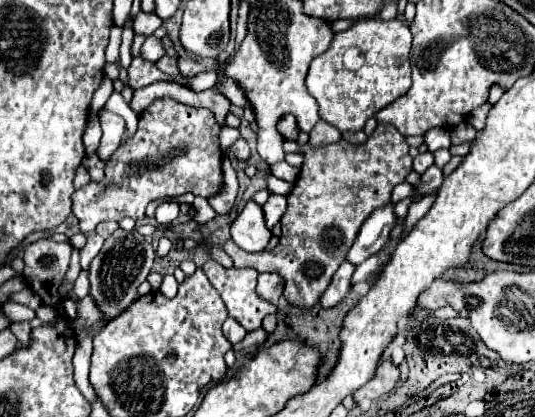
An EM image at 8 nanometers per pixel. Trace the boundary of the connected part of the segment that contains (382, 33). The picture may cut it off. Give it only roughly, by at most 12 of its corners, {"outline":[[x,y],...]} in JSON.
{"outline":[[361,19],[305,85],[319,117],[361,131],[411,87],[411,31]]}

